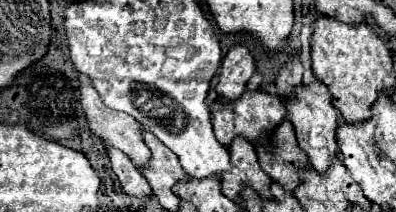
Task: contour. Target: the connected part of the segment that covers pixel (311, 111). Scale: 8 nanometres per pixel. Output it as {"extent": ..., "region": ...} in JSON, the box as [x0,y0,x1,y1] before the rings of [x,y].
{"extent":[283,81,341,173],"region":[[[313,81],[313,85],[305,87],[297,87],[297,93],[293,99],[283,101],[285,109],[287,109],[287,119],[293,123],[293,129],[297,133],[297,141],[299,147],[309,155],[309,163],[311,167],[315,167],[315,171],[325,173],[329,165],[333,165],[333,157],[341,155],[339,145],[337,145],[337,127],[339,127],[339,113],[331,103],[329,97],[329,89],[325,89],[325,85],[321,85],[321,81]]]}

